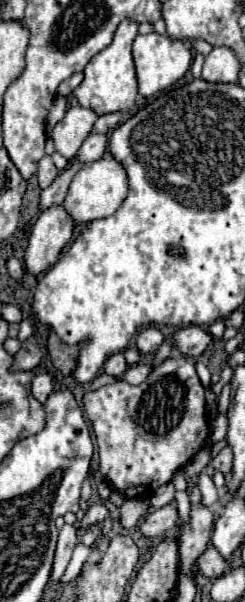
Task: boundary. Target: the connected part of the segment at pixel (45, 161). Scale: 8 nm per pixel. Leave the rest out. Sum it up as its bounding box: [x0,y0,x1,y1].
[36,156,58,190]

